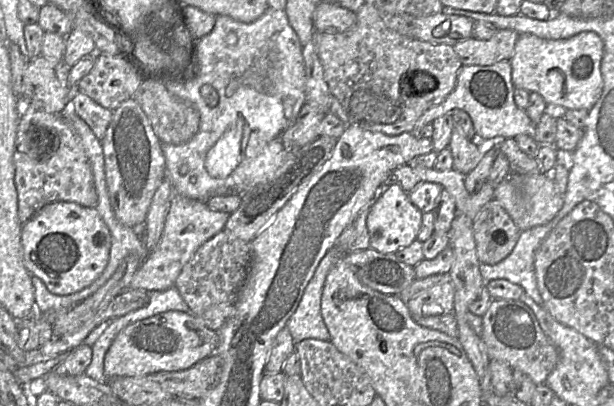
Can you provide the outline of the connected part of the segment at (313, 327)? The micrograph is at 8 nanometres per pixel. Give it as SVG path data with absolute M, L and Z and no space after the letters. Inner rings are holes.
M335 249L327 252L305 288L297 309L287 321L286 328L295 345L305 339L330 341L330 334L321 315L321 298L326 277L341 255L344 254Z

